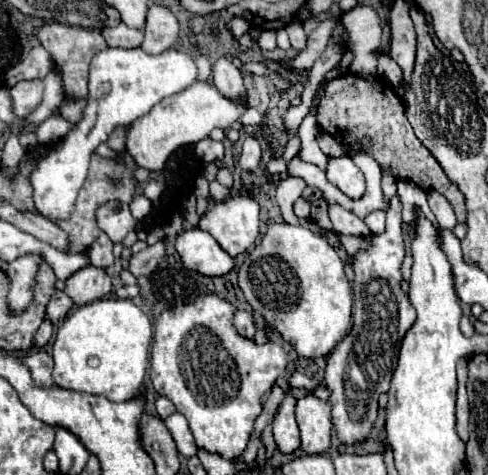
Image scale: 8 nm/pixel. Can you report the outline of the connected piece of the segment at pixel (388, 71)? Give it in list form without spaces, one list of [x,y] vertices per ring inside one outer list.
[[[381,56],[379,58],[379,74],[395,88],[399,90],[403,86],[403,72],[401,68],[389,58],[389,56]]]

